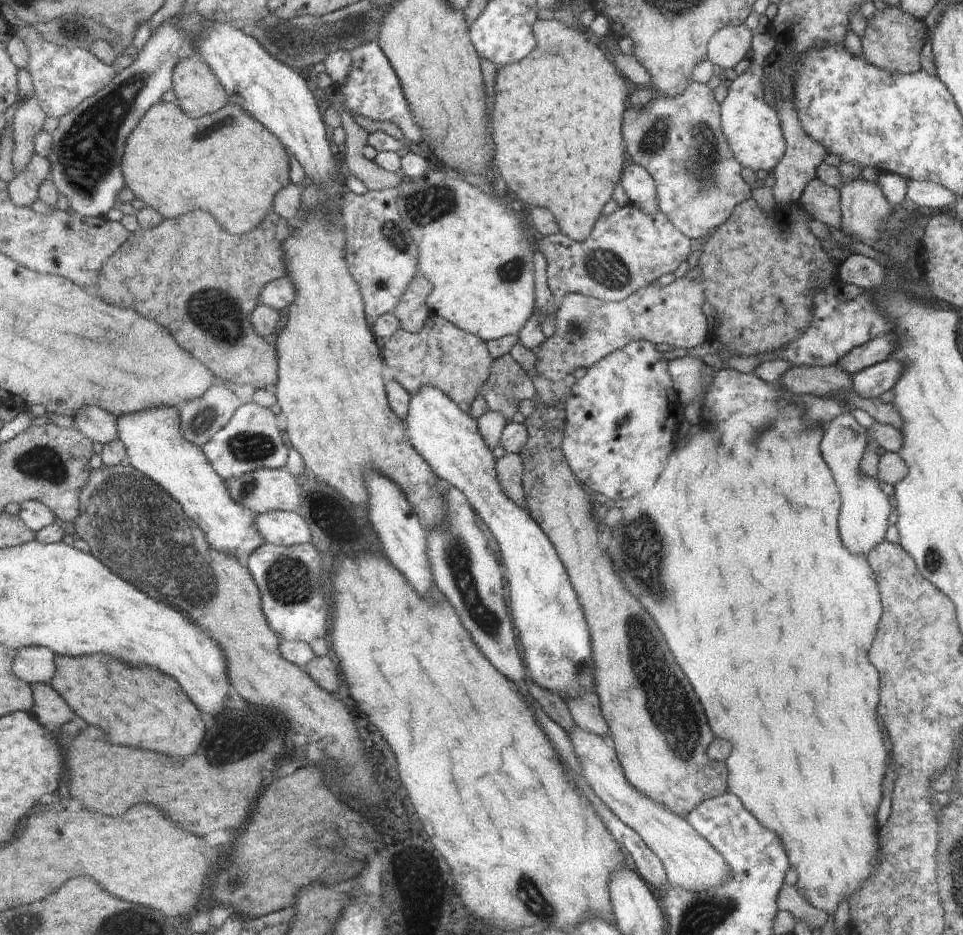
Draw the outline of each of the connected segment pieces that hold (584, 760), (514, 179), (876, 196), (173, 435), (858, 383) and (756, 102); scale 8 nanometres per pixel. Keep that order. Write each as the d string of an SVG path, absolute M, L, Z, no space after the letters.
M577 726L576 730L569 734L585 779L613 813L633 828L643 838L644 843L659 856L666 869L669 885L681 886L693 892L703 892L705 888L715 887L728 879L729 870L724 860L701 838L701 834L697 833L687 819L683 819L663 803L650 798L629 783L611 741L587 733Z
M539 20L534 27L538 48L529 54L522 62L499 68L496 79L495 105L492 110L493 141L497 144L495 148L494 164L497 172L505 178L507 186L515 192L520 205L530 207L547 208L555 217L557 225L562 233L568 238L578 242L585 242L593 233L596 223L600 220L601 212L607 202L613 200L613 190L617 182L621 181L624 175L624 166L628 163L627 148L625 147L625 138L621 134L621 128L624 128L623 118L628 112L629 104L629 86L625 82L626 78L622 76L616 64L611 59L608 50L596 42L590 32L585 28L571 28L559 20Z
M861 177L842 184L838 190L842 215L839 230L843 234L856 236L870 247L879 240L877 231L889 214L890 205L876 182L863 182Z
M175 407L146 409L118 418L119 437L127 450L130 465L159 484L182 507L182 510L204 531L208 544L214 550L232 555L245 565L251 554L267 543L256 526L258 515L232 498L227 480L212 468L201 447L184 438L180 425L181 418Z
M886 359L850 376L852 391L869 399L891 390L902 372L903 364L896 359Z
M765 32L754 33L752 35L750 48L753 51L753 56L750 65L743 74L737 76L737 78L729 84L727 96L725 96L723 102L720 103L722 131L728 142L728 146L732 150L732 154L740 162L741 167L749 168L755 172L758 170L764 170L766 173L771 172L784 152L784 141L779 120L777 119L776 113L765 103L763 88L760 86L760 81L763 76L763 71L761 70L761 68L763 68L763 62L774 47L775 41Z

